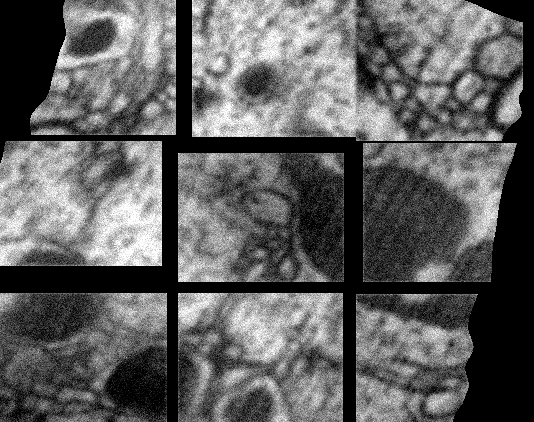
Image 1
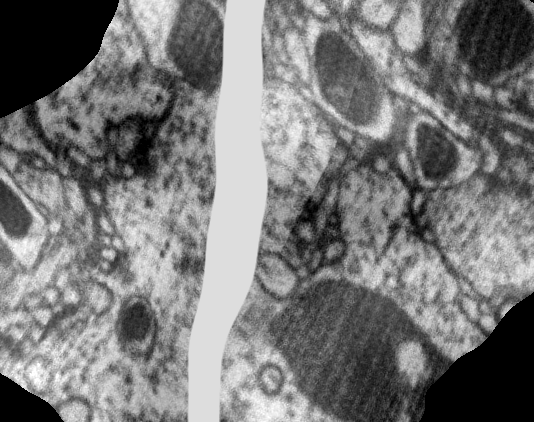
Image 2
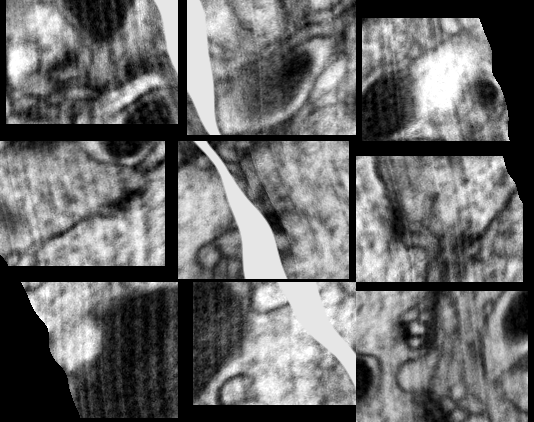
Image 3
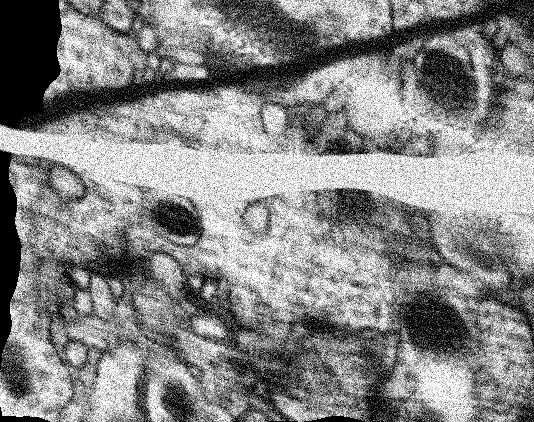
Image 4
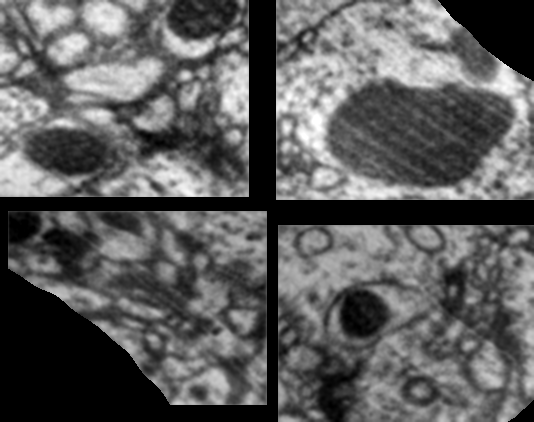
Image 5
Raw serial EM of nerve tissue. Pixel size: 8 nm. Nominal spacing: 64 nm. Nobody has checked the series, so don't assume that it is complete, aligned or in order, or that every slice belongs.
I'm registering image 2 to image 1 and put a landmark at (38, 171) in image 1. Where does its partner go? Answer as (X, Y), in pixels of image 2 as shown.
(92, 100)

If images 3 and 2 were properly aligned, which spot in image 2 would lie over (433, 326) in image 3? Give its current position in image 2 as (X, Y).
(94, 245)

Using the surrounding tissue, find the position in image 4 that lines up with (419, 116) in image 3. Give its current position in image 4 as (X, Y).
(418, 364)

